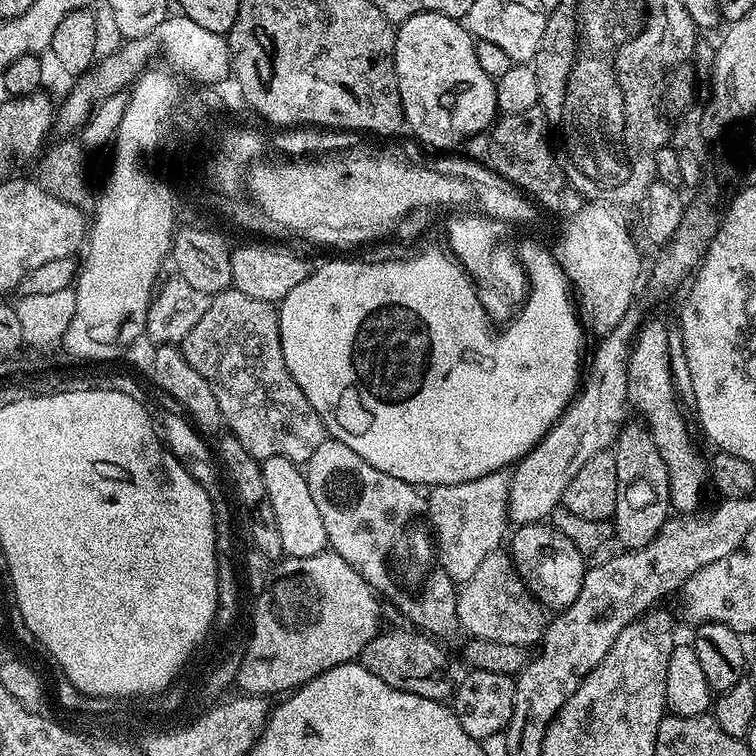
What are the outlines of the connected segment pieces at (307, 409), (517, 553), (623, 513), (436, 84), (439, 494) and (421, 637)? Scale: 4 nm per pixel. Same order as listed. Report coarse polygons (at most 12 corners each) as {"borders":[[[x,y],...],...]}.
{"borders":[[[218,292],[182,351],[256,460],[307,462],[322,418],[276,304]],[[551,523],[521,524],[510,555],[545,609],[578,598],[586,558]],[[648,425],[614,445],[614,536],[646,546],[673,511],[666,462]],[[455,16],[399,21],[407,131],[432,148],[487,133],[496,80]],[[503,471],[427,493],[446,567],[465,584],[509,527]],[[412,626],[382,630],[358,657],[386,686],[447,701],[448,656]]]}

